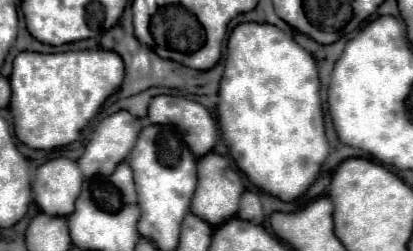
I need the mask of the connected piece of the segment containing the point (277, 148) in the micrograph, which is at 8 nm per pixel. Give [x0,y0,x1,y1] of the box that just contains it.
[217,22,329,200]

